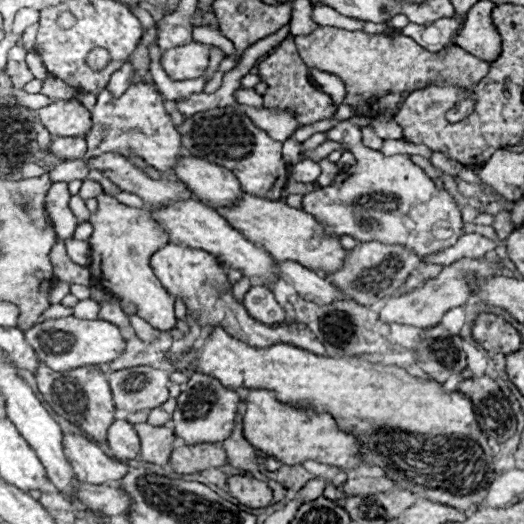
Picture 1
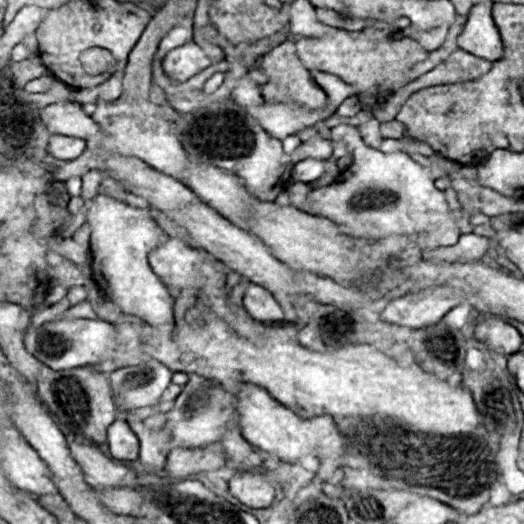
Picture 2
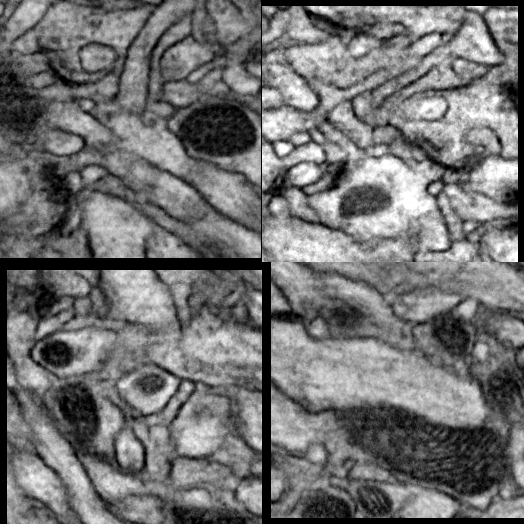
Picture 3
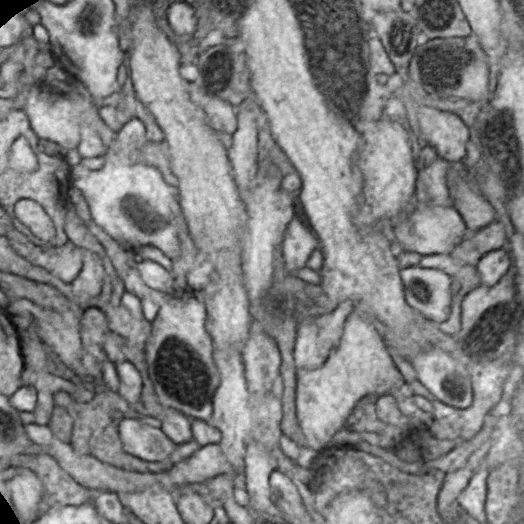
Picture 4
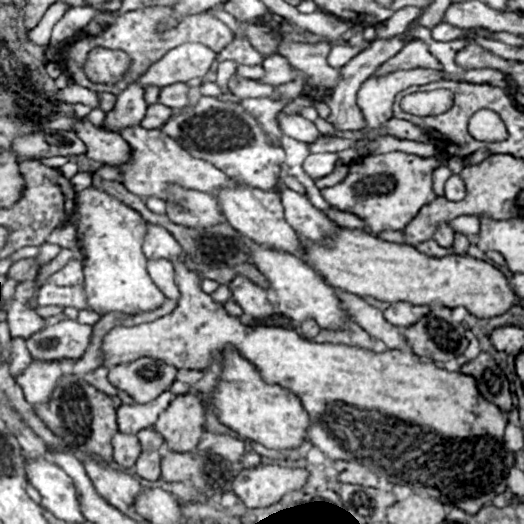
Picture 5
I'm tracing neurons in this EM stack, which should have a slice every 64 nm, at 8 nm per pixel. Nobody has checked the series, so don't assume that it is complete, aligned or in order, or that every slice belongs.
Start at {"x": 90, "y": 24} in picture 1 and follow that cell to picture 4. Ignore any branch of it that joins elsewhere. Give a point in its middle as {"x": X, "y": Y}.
{"x": 155, "y": 505}

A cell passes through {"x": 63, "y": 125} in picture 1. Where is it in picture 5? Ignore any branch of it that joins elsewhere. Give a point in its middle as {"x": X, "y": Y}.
{"x": 112, "y": 149}

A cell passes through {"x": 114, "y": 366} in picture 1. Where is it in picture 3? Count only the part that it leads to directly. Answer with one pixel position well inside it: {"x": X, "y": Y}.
{"x": 126, "y": 355}

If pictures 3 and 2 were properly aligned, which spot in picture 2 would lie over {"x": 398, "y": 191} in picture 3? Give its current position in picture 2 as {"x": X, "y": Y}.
{"x": 405, "y": 186}

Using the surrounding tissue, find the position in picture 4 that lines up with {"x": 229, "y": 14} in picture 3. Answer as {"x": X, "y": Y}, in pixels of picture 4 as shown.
{"x": 82, "y": 430}

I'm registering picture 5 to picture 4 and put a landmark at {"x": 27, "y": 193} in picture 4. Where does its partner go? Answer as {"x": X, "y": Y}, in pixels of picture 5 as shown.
{"x": 455, "y": 111}

